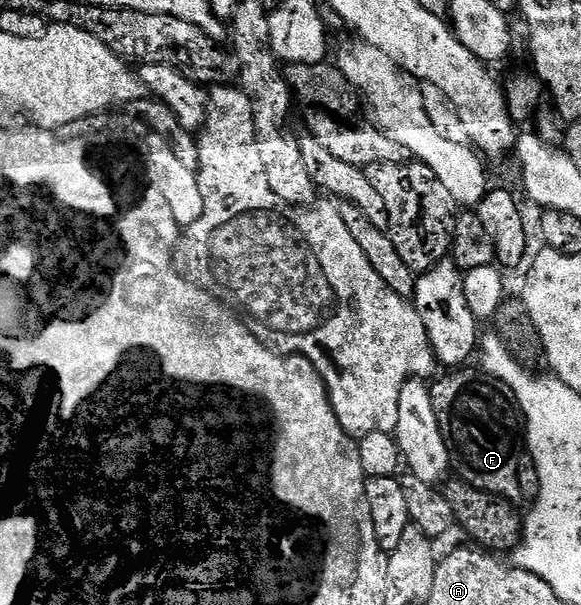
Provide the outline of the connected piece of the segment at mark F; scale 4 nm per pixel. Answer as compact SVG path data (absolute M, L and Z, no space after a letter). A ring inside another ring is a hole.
M455 369L450 373L443 373L447 375L441 376L440 374L430 384L433 413L437 415L439 432L449 449L454 474L477 489L496 495L498 499L522 500L523 494L521 485L517 481L517 469L519 468L521 444L525 439L525 420L520 412L517 397L513 389L509 389L509 385L505 385L497 377L488 375L486 371L467 370Z

